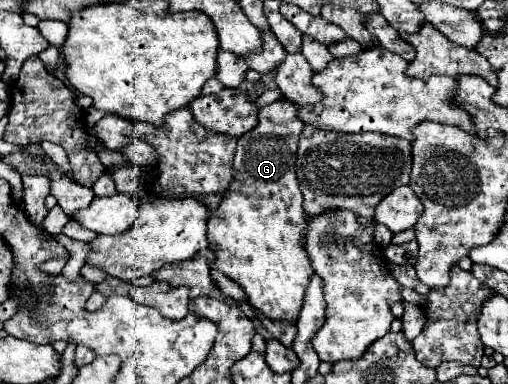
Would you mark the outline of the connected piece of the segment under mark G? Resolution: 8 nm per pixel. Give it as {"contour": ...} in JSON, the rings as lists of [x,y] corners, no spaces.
{"contour":[[[278,99],[264,105],[258,111],[258,125],[238,139],[234,155],[234,181],[220,207],[214,211],[208,223],[208,239],[214,245],[216,261],[210,263],[212,269],[228,275],[246,293],[248,303],[262,315],[280,323],[296,323],[298,309],[304,301],[308,281],[314,273],[310,259],[302,247],[302,233],[306,227],[306,215],[302,209],[302,193],[296,181],[296,149],[304,123],[298,117],[298,107],[290,99]]]}

